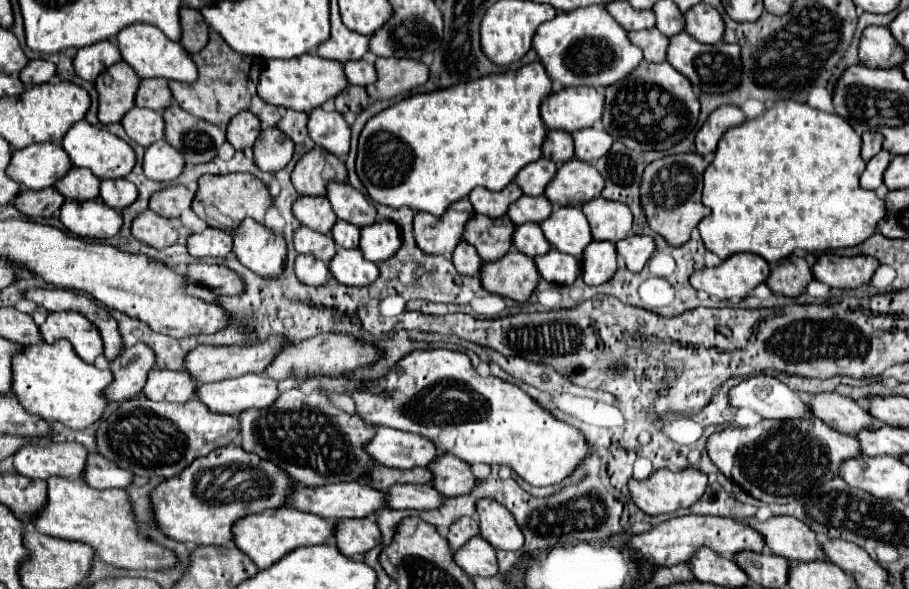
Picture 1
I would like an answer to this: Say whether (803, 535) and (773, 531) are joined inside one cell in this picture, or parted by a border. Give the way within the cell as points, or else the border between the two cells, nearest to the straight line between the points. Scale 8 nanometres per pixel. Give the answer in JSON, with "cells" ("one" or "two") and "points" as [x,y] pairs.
{"cells":"one","points":[[788,534]]}

